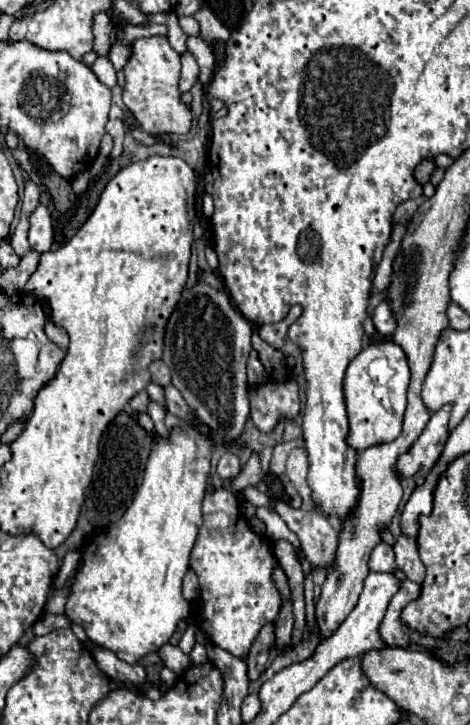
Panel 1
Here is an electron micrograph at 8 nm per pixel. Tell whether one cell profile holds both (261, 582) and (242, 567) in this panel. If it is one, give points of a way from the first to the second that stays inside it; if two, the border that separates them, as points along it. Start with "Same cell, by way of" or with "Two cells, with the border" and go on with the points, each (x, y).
Same cell, by way of (253, 571)

